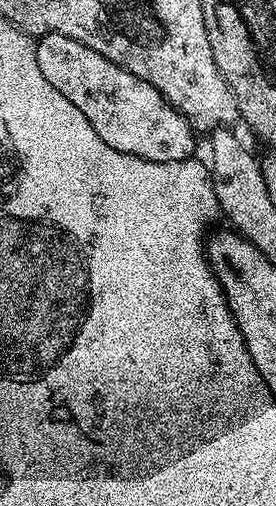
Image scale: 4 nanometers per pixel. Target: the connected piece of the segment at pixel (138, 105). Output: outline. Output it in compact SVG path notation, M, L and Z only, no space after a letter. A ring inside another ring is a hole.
M45 33L36 41L36 62L38 71L90 119L90 127L94 127L102 143L114 147L114 151L154 163L187 161L195 154L192 152L198 137L192 124L158 90L150 87L150 83L118 67L118 63L110 63L106 55L90 51L90 47L78 43L78 39Z

